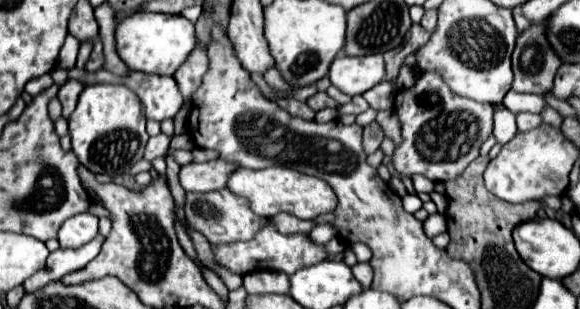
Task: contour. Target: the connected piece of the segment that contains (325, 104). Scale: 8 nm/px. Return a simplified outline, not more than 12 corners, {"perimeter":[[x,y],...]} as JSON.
{"perimeter":[[317,92],[307,104],[317,112],[323,108],[339,108],[325,92]]}

